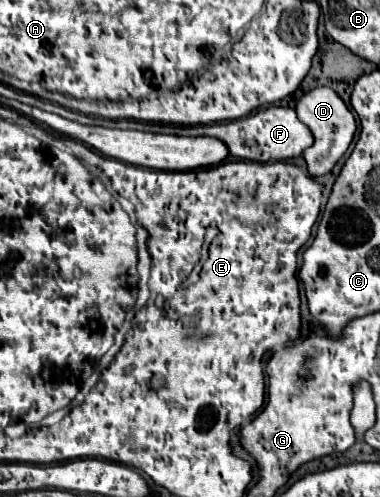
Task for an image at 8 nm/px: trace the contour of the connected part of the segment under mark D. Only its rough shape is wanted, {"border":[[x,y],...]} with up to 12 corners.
{"border":[[326,86],[302,94],[296,114],[314,134],[304,150],[314,178],[348,150],[356,118]]}

